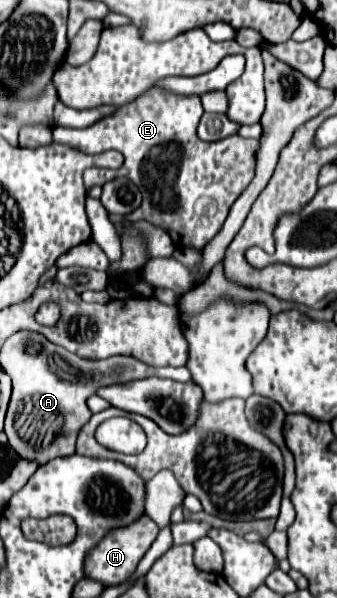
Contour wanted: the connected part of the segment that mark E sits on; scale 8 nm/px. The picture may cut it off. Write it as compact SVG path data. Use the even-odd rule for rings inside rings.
M150 87L132 103L116 109L86 129L54 127L54 141L78 147L88 155L116 149L124 155L120 169L90 167L84 175L86 190L116 177L130 177L138 183L142 205L132 217L150 217L150 223L168 231L174 245L194 245L202 249L222 227L232 203L248 187L256 169L256 139L232 135L206 143L198 139L196 127L204 109L198 95L176 95Z

